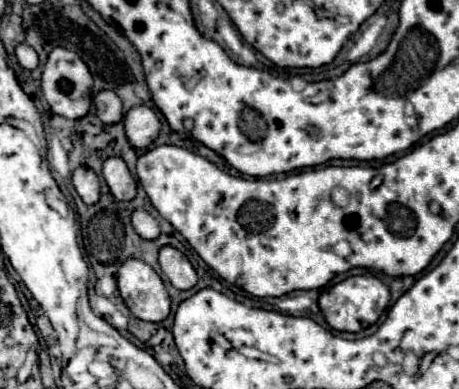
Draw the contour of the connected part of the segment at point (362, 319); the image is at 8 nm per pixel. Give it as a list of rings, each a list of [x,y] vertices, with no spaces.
[[[363,275],[347,277],[341,283],[325,289],[319,297],[319,307],[329,327],[351,333],[357,333],[373,325],[383,315],[387,305],[389,305],[389,289],[377,277],[363,277]]]

